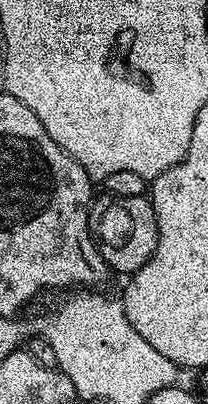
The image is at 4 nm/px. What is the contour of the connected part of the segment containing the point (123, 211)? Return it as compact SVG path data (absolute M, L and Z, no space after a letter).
M102 195L94 197L89 214L91 237L95 240L95 245L99 247L101 258L107 263L112 273L130 274L141 270L141 266L149 262L159 237L157 218L150 199L146 195L133 198Z

